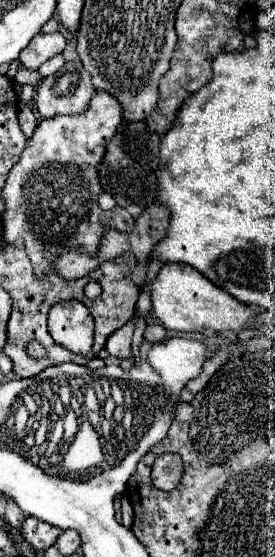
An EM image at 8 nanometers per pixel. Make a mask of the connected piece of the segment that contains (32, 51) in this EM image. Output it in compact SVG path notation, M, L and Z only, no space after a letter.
M61 32L37 34L29 42L29 46L21 52L19 60L25 67L37 70L45 60L63 52L63 48L65 48L65 36Z

